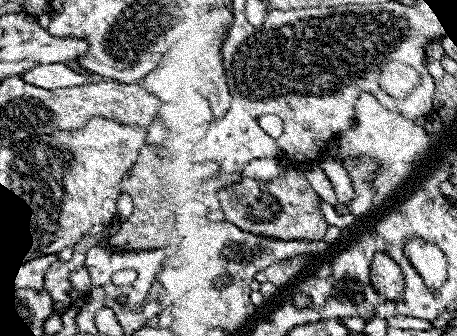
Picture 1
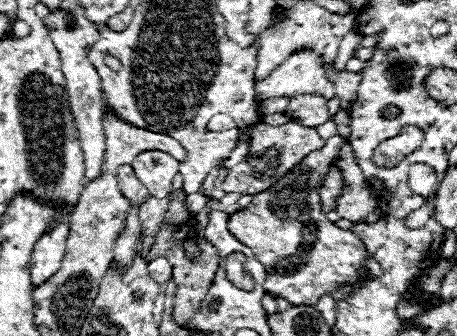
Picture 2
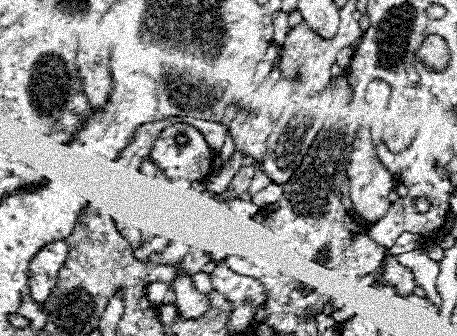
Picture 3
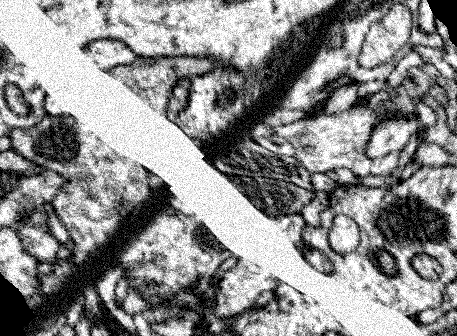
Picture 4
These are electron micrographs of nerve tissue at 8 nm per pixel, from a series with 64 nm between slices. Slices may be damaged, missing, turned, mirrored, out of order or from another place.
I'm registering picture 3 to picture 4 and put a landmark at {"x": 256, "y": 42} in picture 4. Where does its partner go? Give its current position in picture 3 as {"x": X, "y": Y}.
{"x": 151, "y": 95}

